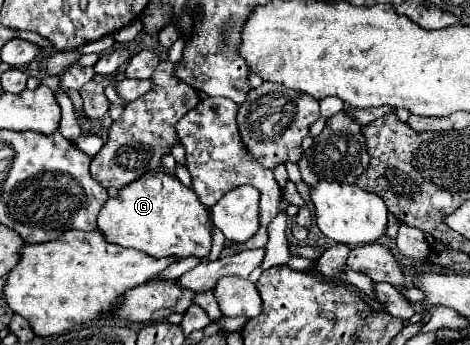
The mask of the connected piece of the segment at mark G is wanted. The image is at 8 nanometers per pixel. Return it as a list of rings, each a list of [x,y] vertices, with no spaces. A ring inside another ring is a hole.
[[[147,173],[133,183],[125,185],[117,197],[107,199],[103,205],[97,227],[111,243],[121,247],[139,249],[151,257],[207,257],[211,251],[213,221],[209,209],[199,201],[191,187],[185,187],[175,175]]]

